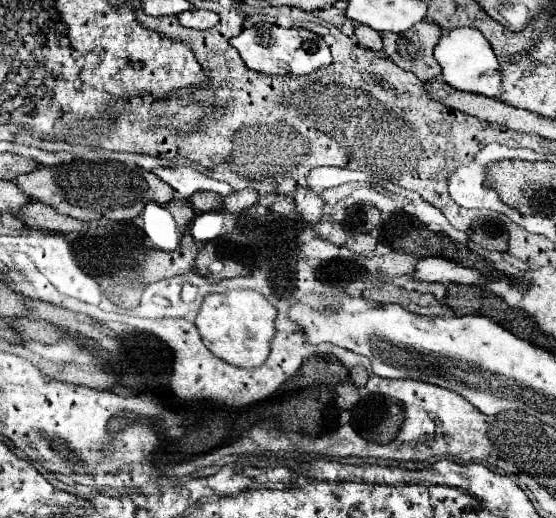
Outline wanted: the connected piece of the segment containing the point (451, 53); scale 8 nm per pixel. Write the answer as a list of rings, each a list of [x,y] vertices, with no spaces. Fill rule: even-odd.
[[[455,28],[455,30],[443,30],[441,40],[435,48],[435,60],[443,68],[443,80],[465,92],[483,94],[489,98],[501,96],[501,72],[499,72],[499,60],[491,50],[491,44],[485,40],[485,36],[477,28]]]

